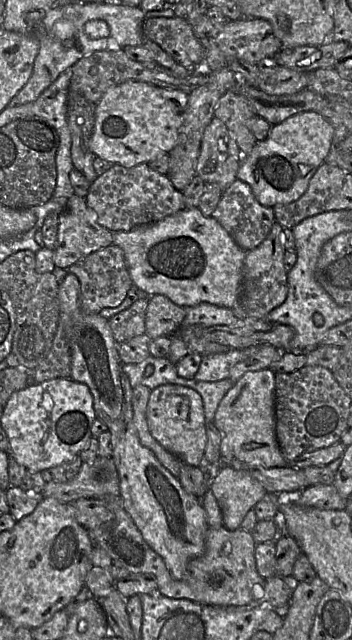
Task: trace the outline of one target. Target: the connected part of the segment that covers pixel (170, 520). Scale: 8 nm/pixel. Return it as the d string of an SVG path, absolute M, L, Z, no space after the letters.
M68 273L60 282L58 300L60 313L73 320L70 378L88 386L96 418L102 420L111 433L112 458L119 475L123 508L146 543L163 558L171 575L175 579L183 579L189 562L204 552L206 534L210 528L206 511L200 499L188 493L178 478L160 463L150 449L140 443L133 423L133 389L122 370L118 343L113 338L108 319L100 314L86 314L82 311L80 282L74 274Z

